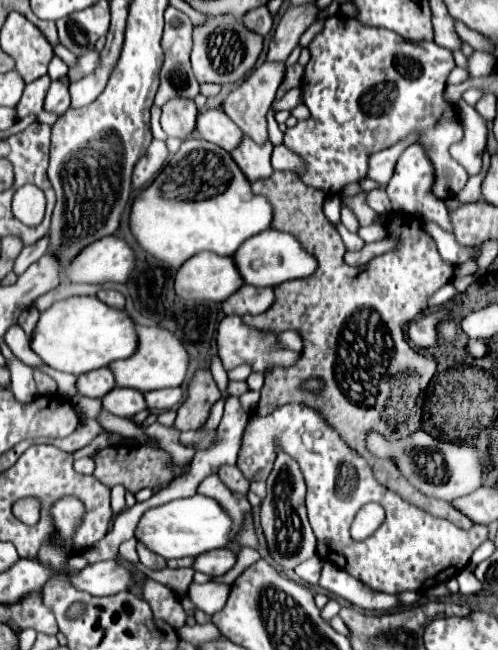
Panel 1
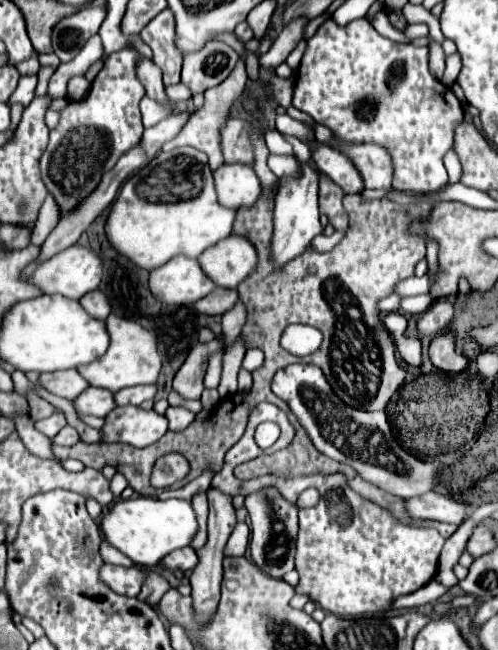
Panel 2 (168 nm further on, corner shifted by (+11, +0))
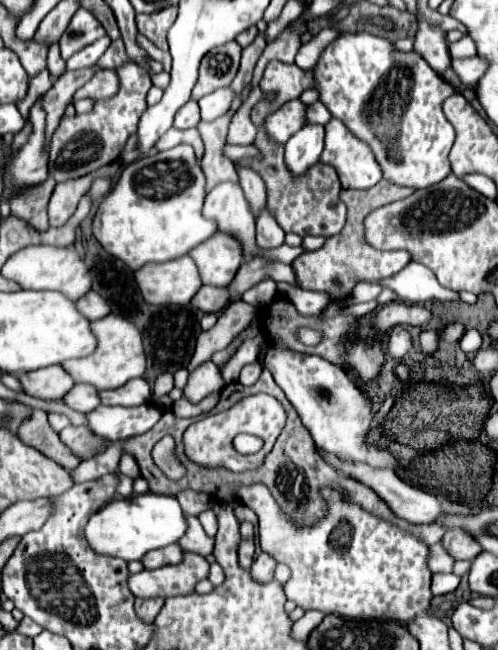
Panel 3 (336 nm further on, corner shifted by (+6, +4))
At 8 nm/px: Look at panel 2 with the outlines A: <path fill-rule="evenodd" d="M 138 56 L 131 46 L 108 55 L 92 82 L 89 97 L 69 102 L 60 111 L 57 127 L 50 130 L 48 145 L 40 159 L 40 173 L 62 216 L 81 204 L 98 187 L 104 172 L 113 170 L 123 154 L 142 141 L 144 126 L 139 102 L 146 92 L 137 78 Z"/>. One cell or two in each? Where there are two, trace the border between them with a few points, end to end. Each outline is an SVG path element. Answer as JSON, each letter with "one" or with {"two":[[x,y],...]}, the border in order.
{"A":"one"}

